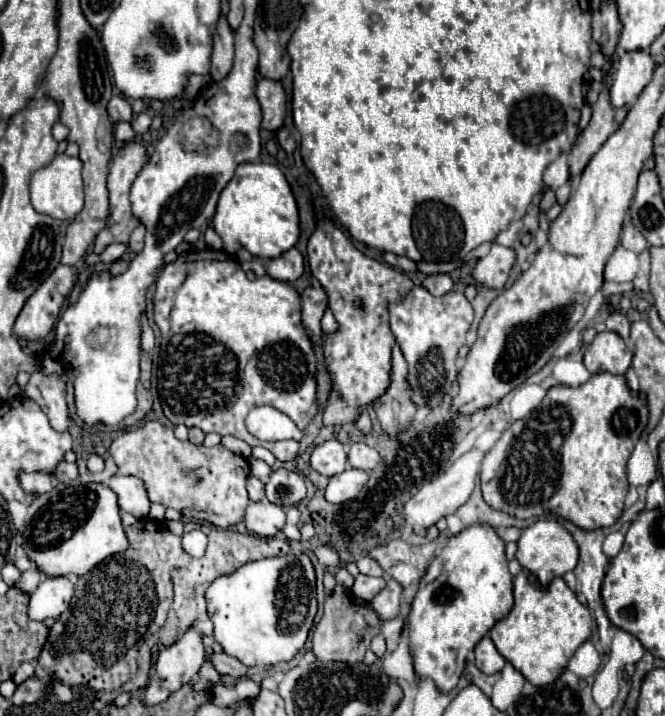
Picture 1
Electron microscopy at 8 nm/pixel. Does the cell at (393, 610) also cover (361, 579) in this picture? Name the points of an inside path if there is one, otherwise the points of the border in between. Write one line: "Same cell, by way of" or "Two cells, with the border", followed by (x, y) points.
Two cells, with the border (370, 603), (374, 599), (374, 596), (376, 596), (376, 594), (379, 594), (386, 587), (387, 578)

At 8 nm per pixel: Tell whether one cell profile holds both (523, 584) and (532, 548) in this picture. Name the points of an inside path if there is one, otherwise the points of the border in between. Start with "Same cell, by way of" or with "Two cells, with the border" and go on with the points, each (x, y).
Two cells, with the border (523, 569), (527, 570), (533, 576), (533, 579), (543, 587), (548, 586), (554, 578), (563, 577)

